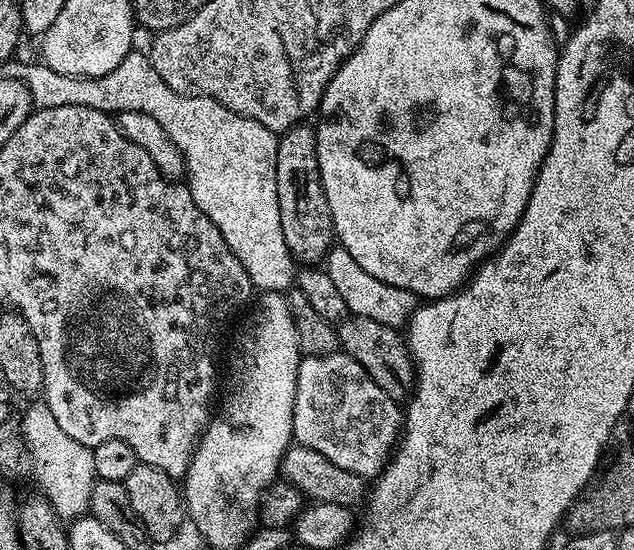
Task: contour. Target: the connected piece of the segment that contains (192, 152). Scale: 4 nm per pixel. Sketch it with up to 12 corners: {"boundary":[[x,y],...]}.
{"boundary":[[134,48],[107,76],[38,64],[33,105],[141,112],[254,291],[285,294],[278,135],[163,84]]}

